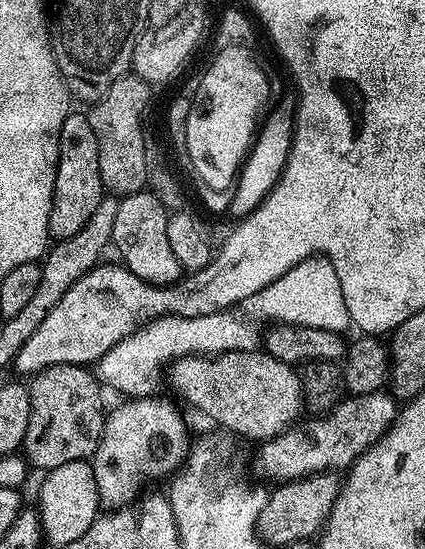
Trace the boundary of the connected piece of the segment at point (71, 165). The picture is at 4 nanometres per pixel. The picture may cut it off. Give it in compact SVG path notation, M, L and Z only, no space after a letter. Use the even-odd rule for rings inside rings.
M78 109L72 110L65 117L58 136L59 160L49 213L49 233L52 240L62 241L85 229L85 223L89 217L93 217L93 209L97 209L105 197L105 188L99 176L97 137L90 118L84 112L82 115Z

